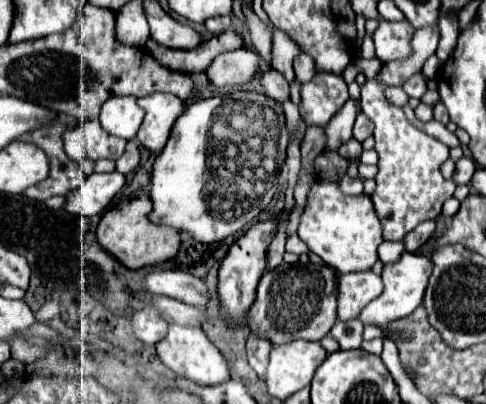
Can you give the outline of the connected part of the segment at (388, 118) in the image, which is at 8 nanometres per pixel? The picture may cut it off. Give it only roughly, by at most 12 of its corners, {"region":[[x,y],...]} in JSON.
{"region":[[438,30],[362,86],[376,124],[376,190],[384,240],[440,216],[456,184],[450,148],[414,128],[384,90],[402,88],[436,52]]}

